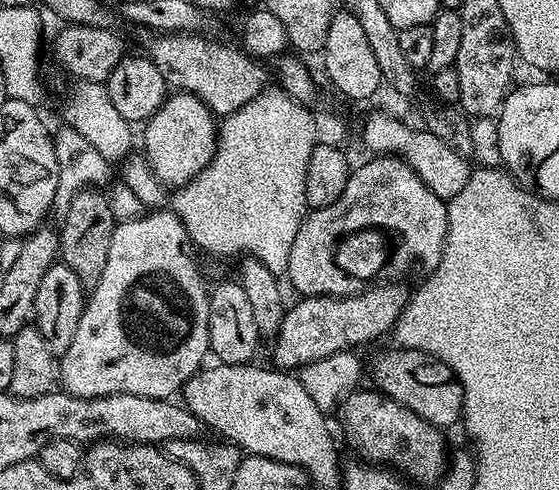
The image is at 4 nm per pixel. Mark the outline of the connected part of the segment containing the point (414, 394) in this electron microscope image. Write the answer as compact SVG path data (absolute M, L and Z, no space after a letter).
M389 347L374 361L374 381L377 392L385 393L396 403L408 407L420 419L439 427L458 425L462 419L464 391L458 377L440 359L424 351Z

